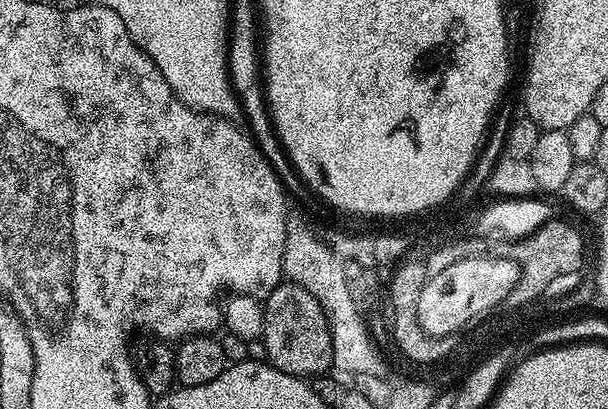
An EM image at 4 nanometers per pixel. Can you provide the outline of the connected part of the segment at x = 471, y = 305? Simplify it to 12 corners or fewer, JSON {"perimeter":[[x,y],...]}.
{"perimeter":[[473,254],[417,298],[428,337],[486,317],[517,286],[506,254]]}

